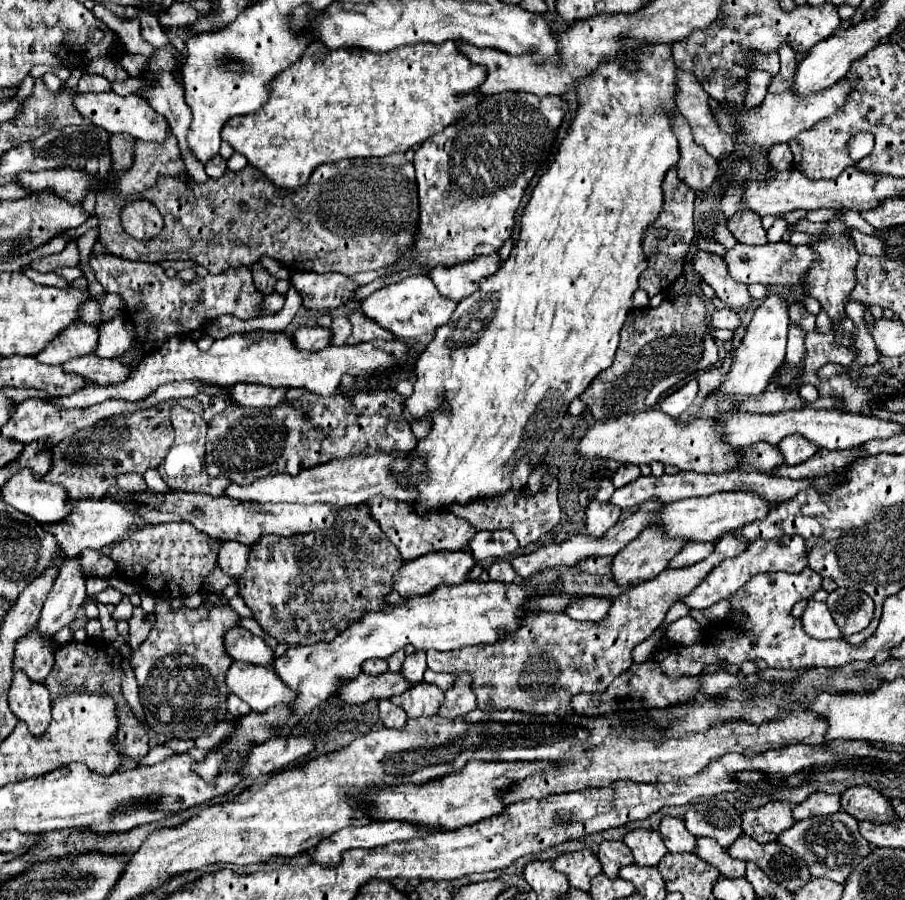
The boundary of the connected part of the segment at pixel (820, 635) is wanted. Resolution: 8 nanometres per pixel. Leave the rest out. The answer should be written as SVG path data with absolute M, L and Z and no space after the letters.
M810 601L802 615L802 625L804 625L804 631L814 639L840 639L842 637L842 631L832 619L826 603Z

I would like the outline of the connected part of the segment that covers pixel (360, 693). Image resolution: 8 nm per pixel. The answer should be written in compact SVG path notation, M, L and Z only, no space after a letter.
M386 671L382 675L360 673L356 679L342 685L338 695L346 703L362 705L370 699L384 699L384 697L400 695L406 689L412 689L412 687L414 687L414 683L404 679L402 673L392 673L392 671Z

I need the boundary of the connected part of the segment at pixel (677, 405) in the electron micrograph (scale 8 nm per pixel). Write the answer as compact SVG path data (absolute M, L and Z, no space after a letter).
M692 379L692 381L688 381L682 389L678 389L678 391L672 393L672 395L668 395L666 399L662 399L662 401L660 401L660 409L662 409L664 413L672 415L672 417L678 417L680 413L684 413L684 411L692 405L692 401L696 399L698 391L700 391L698 381Z

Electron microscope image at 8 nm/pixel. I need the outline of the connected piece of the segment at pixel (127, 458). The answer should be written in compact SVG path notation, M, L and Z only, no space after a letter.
M176 403L158 405L156 409L144 409L136 413L124 413L120 417L114 415L96 427L82 429L72 441L60 441L52 449L52 469L44 475L44 479L64 485L72 499L98 499L116 485L118 475L130 471L144 473L158 467L174 441L170 423L172 405Z

